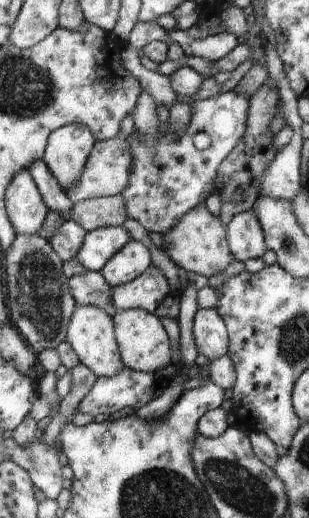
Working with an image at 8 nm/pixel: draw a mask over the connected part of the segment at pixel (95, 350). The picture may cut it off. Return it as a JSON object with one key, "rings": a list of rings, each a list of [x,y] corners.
{"rings":[[[94,305],[77,306],[66,329],[66,340],[73,347],[80,361],[96,375],[96,377],[112,377],[124,369],[119,345],[115,339],[114,319],[106,311]]]}

